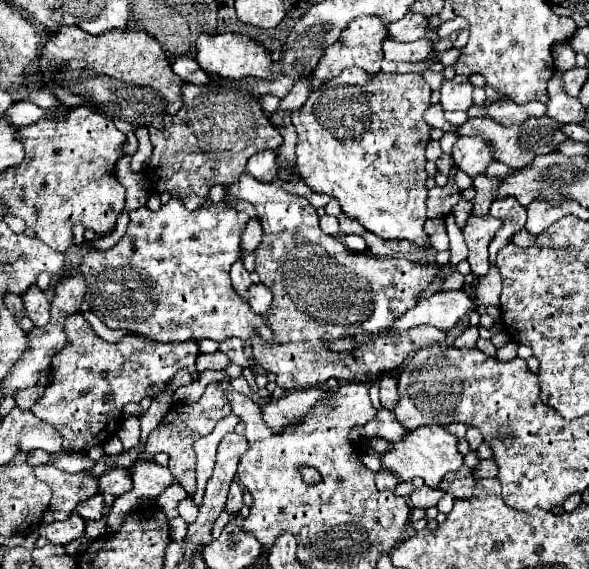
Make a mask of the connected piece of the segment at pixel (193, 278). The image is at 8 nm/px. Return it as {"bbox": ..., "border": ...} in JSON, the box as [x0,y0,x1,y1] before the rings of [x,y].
{"bbox":[80,198,274,342],"border":[[[170,198],[158,212],[152,212],[146,206],[132,210],[122,240],[110,250],[86,252],[80,264],[86,278],[86,302],[90,304],[90,310],[110,330],[128,330],[130,334],[140,334],[156,342],[184,342],[190,338],[222,342],[234,336],[248,342],[252,342],[254,336],[260,336],[264,342],[270,342],[274,336],[270,326],[240,300],[230,282],[230,266],[240,260],[240,236],[248,220],[246,212],[236,210],[228,202],[188,210],[178,198]]]}

